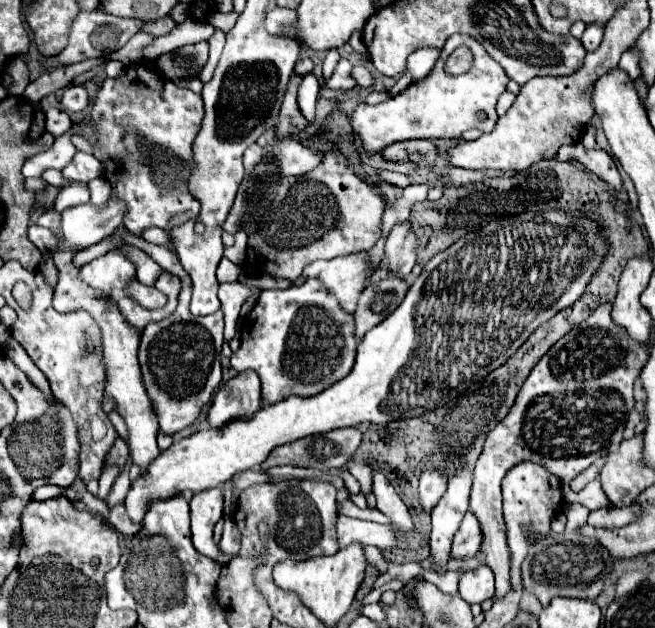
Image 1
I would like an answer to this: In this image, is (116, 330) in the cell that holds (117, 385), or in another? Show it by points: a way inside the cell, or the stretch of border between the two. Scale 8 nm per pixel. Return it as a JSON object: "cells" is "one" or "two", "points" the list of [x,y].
{"cells":"one","points":[[125,372],[121,359]]}

